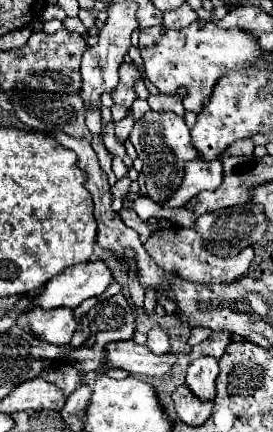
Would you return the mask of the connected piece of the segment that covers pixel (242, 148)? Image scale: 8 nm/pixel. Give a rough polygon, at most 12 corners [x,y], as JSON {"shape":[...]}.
{"shape":[[242,139],[224,155],[252,155],[254,143]]}

